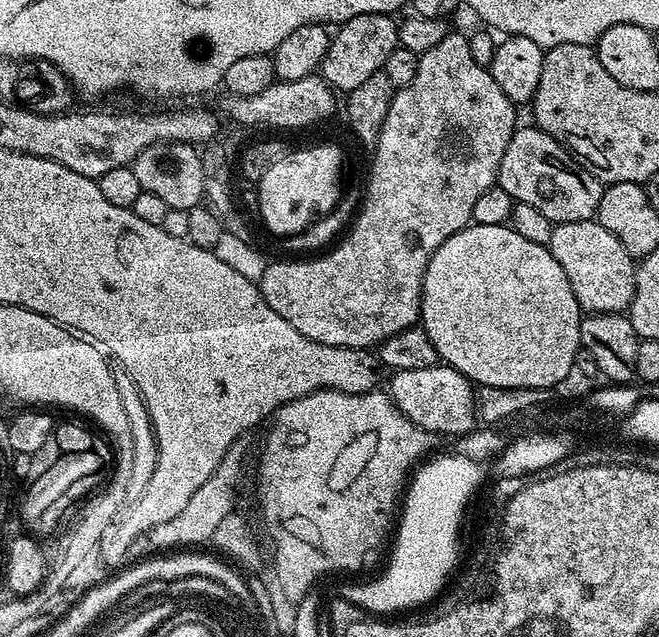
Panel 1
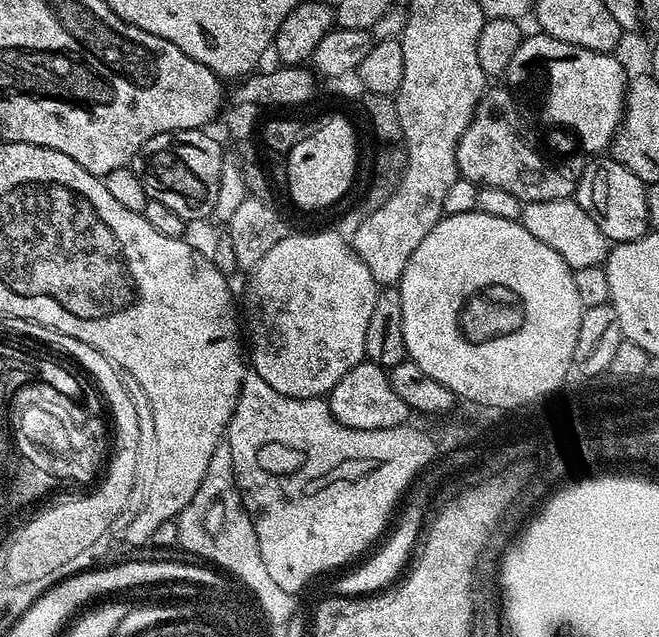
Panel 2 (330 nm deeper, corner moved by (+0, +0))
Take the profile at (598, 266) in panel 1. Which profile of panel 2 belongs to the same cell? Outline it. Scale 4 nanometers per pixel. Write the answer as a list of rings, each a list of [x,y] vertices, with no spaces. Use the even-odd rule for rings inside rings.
[[[574,198],[571,200],[555,200],[554,202],[527,202],[518,221],[538,242],[546,242],[550,250],[554,250],[568,263],[569,268],[585,268],[601,266],[607,261],[610,242],[602,230],[598,230],[598,222],[582,210],[582,206]]]

